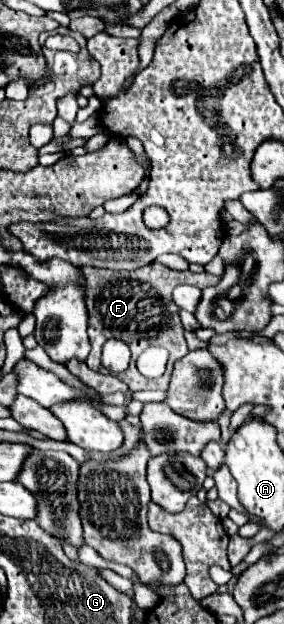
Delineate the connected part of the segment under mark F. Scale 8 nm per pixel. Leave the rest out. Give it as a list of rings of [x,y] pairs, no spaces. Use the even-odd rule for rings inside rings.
[[[152,262],[148,266],[142,266],[132,272],[116,272],[116,270],[104,270],[104,268],[94,268],[94,266],[80,266],[80,272],[84,276],[84,300],[86,300],[86,310],[88,310],[88,336],[92,350],[86,358],[86,366],[96,370],[96,372],[108,372],[100,364],[100,350],[106,340],[116,338],[124,340],[130,346],[130,368],[118,374],[118,378],[132,390],[166,390],[170,384],[170,374],[172,374],[172,364],[188,352],[186,340],[184,340],[184,326],[180,322],[180,308],[172,300],[172,290],[178,284],[190,284],[200,290],[208,286],[216,286],[220,282],[218,276],[212,276],[208,272],[194,274],[190,270],[186,272],[176,272],[160,262]],[[148,346],[162,346],[170,352],[168,368],[158,380],[148,380],[136,370],[136,358],[140,352],[144,352]]]

